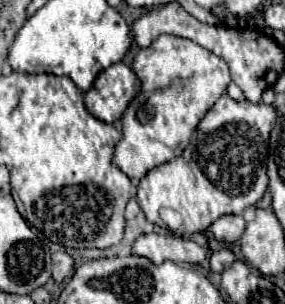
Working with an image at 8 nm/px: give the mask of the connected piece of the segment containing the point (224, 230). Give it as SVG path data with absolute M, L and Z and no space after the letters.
M224 215L220 217L212 227L210 233L216 241L226 241L226 243L234 243L242 237L244 233L244 219L242 215Z

